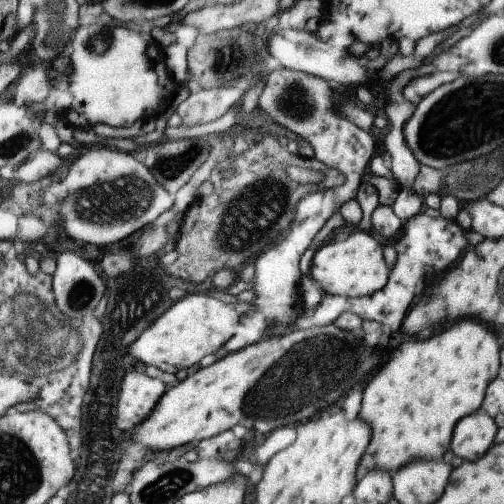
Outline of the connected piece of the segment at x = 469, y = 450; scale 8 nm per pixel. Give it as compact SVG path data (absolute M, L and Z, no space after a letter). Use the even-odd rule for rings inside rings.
M482 410L474 412L456 424L452 450L464 460L480 460L494 445L498 430L494 417Z

